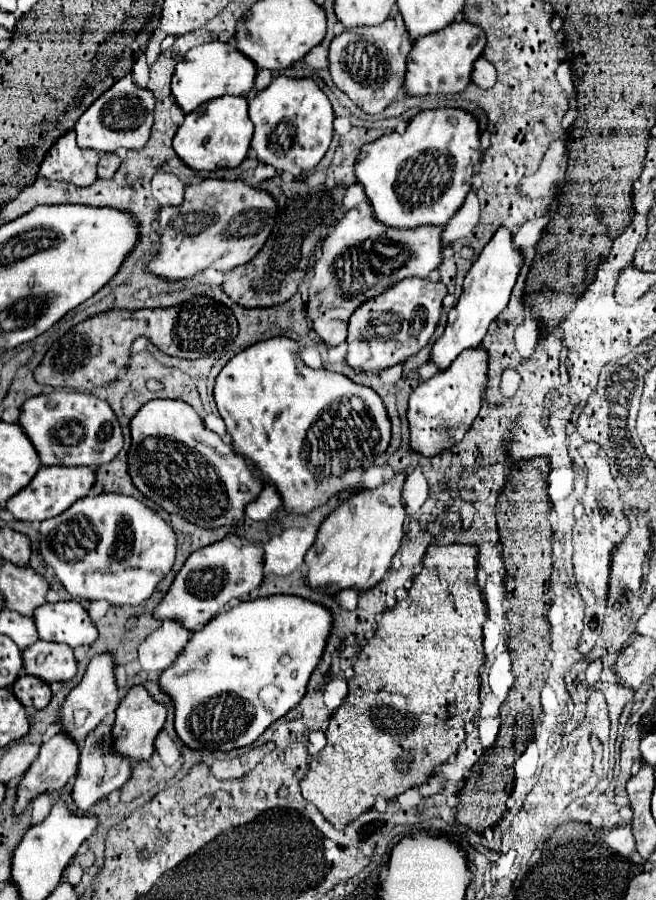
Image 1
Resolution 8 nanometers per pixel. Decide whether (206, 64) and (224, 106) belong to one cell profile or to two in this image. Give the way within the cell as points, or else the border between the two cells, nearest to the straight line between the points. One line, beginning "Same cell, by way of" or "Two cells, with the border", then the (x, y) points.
Two cells, with the border (186, 114), (198, 109), (199, 105), (207, 103), (207, 101), (212, 101), (225, 95), (249, 97)

